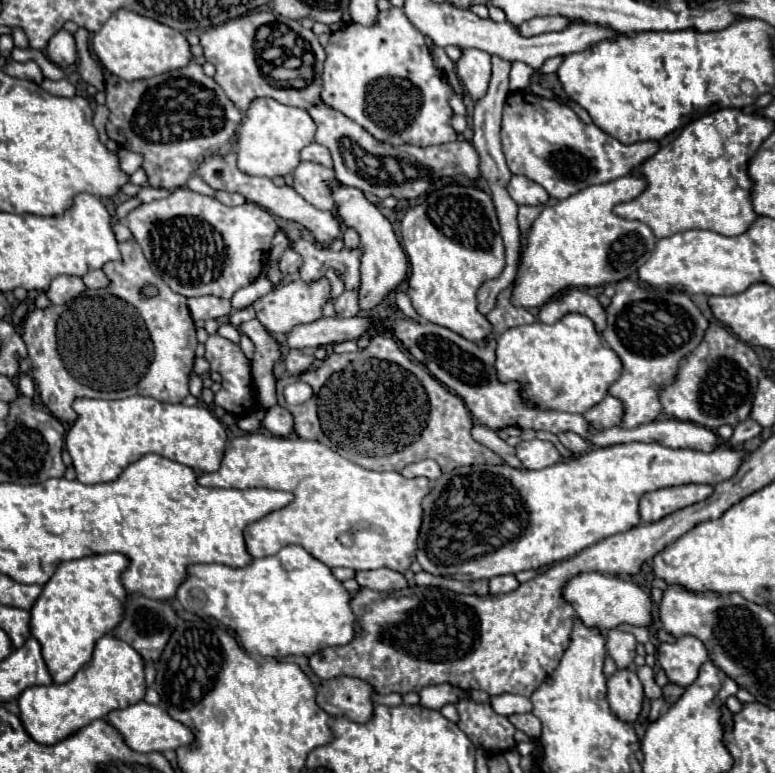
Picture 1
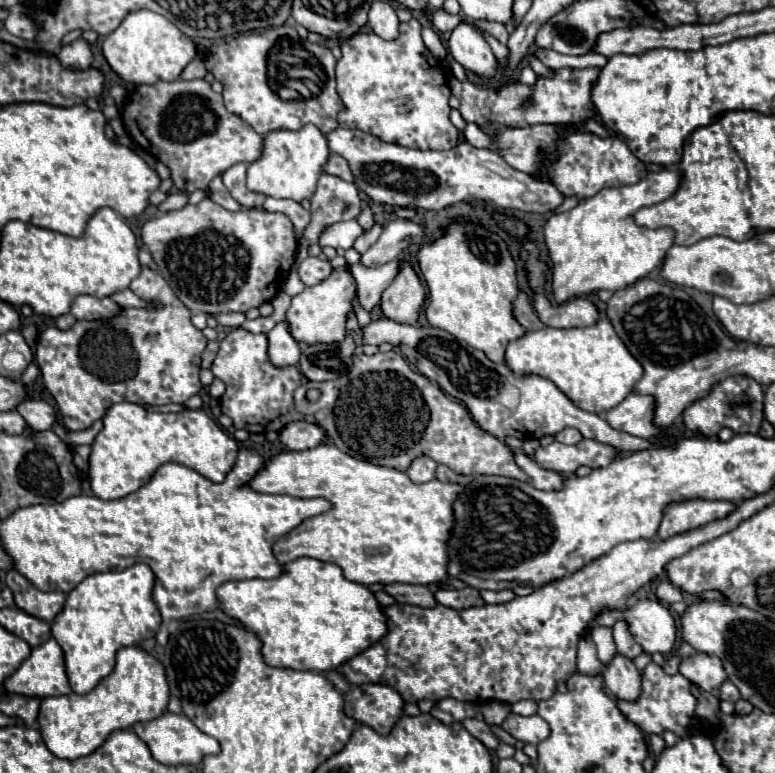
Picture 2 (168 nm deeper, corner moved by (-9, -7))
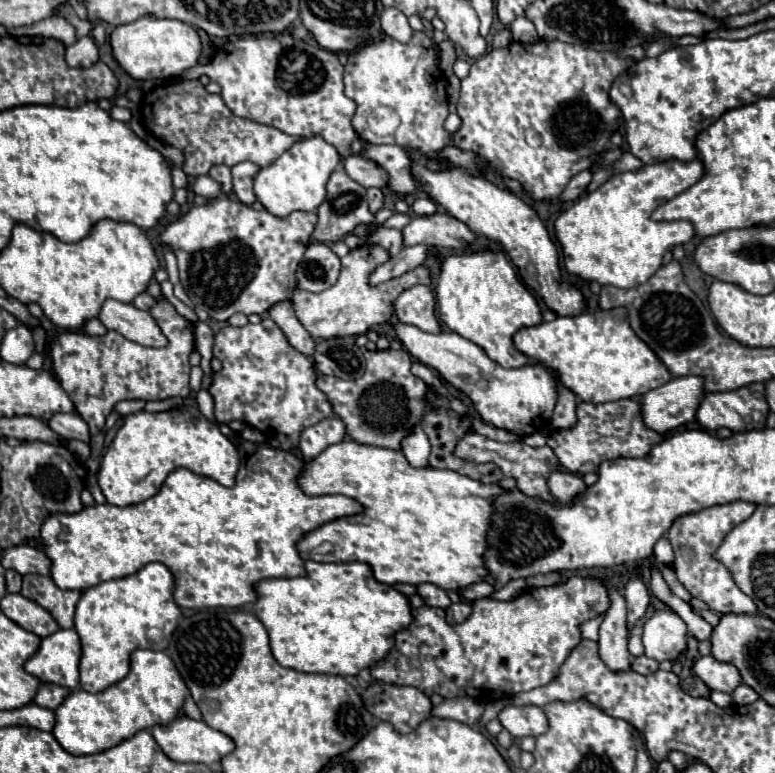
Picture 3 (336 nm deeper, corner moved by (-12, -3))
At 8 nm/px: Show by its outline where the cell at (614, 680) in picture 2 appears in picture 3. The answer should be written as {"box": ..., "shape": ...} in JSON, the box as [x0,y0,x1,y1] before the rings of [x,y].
{"box":[599,589,631,671],"shape":[[[611,589],[611,607],[603,615],[603,623],[599,627],[599,655],[611,671],[629,671],[631,669],[631,653],[627,651],[627,609],[625,599]]]}

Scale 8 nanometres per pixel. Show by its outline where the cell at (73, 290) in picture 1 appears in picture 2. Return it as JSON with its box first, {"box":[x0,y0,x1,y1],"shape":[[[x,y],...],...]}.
{"box":[70,295,122,321],"shape":[[[78,295],[72,303],[72,311],[70,311],[76,319],[88,319],[88,321],[96,321],[96,319],[110,319],[116,317],[118,313],[122,313],[122,307],[118,303],[114,303],[110,297],[98,299],[92,295]]]}

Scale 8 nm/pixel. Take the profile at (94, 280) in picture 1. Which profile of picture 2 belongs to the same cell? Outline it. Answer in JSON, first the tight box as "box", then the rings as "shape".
{"box":[112,289,142,307],"shape":[[[124,289],[120,293],[114,293],[112,299],[120,305],[120,307],[142,307],[142,301],[130,291],[130,289]]]}

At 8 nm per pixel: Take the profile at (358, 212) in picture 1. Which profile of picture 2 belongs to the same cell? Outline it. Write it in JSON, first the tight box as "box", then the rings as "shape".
{"box":[382,263,426,325],"shape":[[[404,263],[392,285],[382,293],[382,313],[398,323],[414,325],[422,311],[426,299],[426,291],[414,273],[414,269]]]}

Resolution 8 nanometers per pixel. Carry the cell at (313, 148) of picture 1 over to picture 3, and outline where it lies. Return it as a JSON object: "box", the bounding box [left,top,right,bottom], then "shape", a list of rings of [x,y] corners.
{"box":[343,155,385,187],"shape":[[[349,155],[343,161],[343,169],[347,171],[347,175],[357,181],[363,187],[385,187],[385,171],[377,169],[377,165],[373,165],[373,161],[361,157],[361,155]]]}

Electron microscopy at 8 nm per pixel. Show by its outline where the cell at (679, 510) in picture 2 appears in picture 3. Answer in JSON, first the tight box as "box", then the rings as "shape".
{"box":[667,501,757,615],"shape":[[[733,501],[725,505],[711,505],[707,509],[701,509],[697,513],[685,513],[673,521],[673,525],[667,531],[667,539],[675,551],[673,569],[677,573],[677,579],[683,583],[683,587],[697,599],[705,601],[709,609],[725,615],[725,613],[755,613],[757,607],[755,603],[741,593],[741,589],[735,585],[731,573],[713,559],[713,551],[721,545],[723,537],[749,519],[755,511],[753,503],[745,501]]]}

